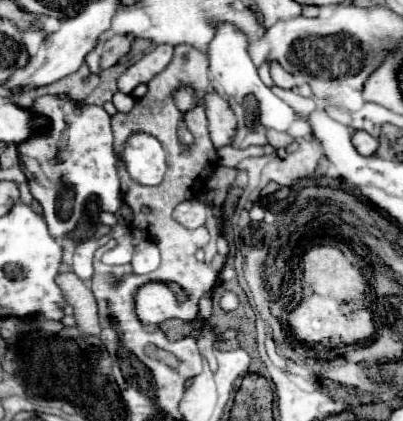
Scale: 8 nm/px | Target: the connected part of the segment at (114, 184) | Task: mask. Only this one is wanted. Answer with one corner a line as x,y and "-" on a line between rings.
42,96
34,102
32,110
48,116
50,128
48,128
48,132
40,132
34,138
30,138
28,142
22,142
18,146
18,150
20,150
20,158
22,158
22,168
24,168
28,184
30,184
30,192
42,204
50,234
54,238
62,238
62,236
68,236
70,232
74,232
74,228
82,216
82,210
78,204
84,204
92,196
98,196
102,210
116,212
120,208
120,178
116,172
110,116
106,114
106,110
102,106
94,106
94,104
80,106
78,102
72,102
64,96
60,96
60,98

